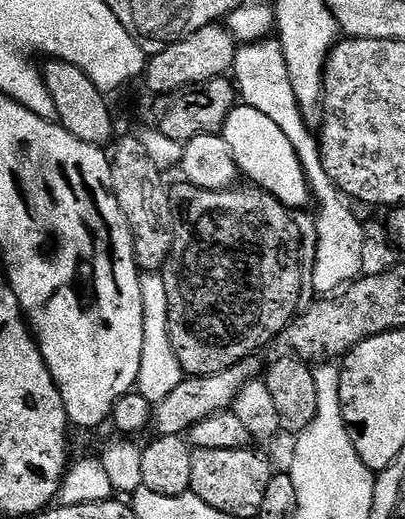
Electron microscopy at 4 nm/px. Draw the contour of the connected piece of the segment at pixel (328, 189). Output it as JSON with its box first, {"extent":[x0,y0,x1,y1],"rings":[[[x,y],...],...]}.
{"extent":[231,40,363,296],"rings":[[[276,40],[246,42],[238,45],[237,55],[231,71],[232,81],[240,101],[251,108],[259,108],[263,116],[271,116],[276,126],[291,140],[291,148],[299,156],[299,164],[305,173],[305,181],[309,183],[312,193],[321,201],[321,211],[315,217],[318,230],[318,251],[315,252],[314,288],[321,296],[329,296],[348,286],[350,282],[362,277],[360,246],[363,239],[361,222],[353,215],[354,207],[343,197],[336,184],[327,176],[321,159],[321,144],[316,133],[309,131],[305,123],[306,113],[297,103],[291,78],[287,72],[285,57],[281,52],[281,44]]]}

